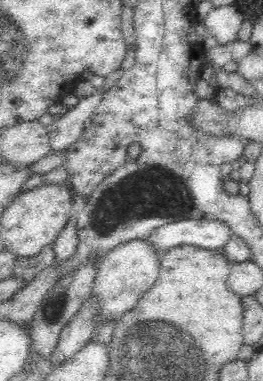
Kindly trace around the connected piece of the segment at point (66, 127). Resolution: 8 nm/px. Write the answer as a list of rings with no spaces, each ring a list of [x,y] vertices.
[[[101,88],[96,89],[91,96],[79,98],[77,105],[56,116],[46,127],[51,149],[66,150],[69,145],[80,139],[80,134],[84,131],[83,123],[95,113],[103,97]]]

